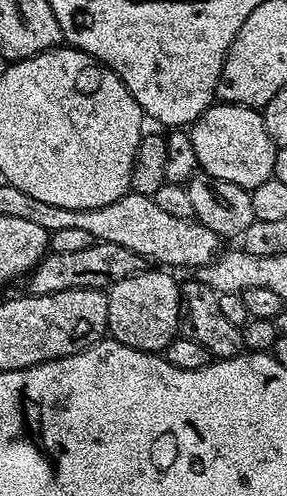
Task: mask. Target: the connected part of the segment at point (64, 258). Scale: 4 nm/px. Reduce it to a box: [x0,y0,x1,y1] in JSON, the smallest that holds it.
[27,242,143,295]

